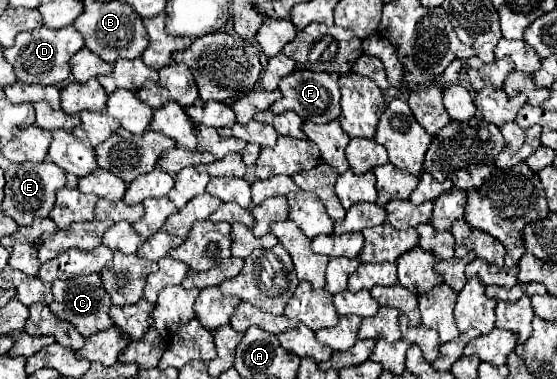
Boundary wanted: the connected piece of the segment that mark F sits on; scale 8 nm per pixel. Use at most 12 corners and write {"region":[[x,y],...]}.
{"region":[[294,70],[274,114],[326,124],[340,116],[338,74]]}

